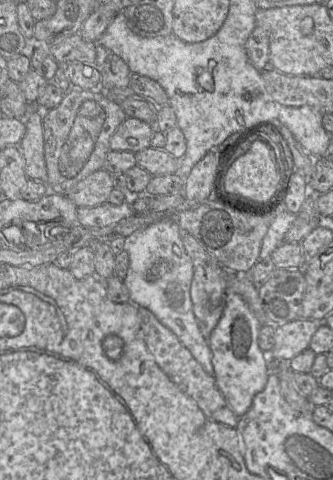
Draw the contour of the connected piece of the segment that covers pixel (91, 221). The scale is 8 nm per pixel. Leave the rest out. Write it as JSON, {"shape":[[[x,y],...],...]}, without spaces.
{"shape":[[[132,200],[121,205],[106,202],[96,207],[77,209],[77,219],[80,226],[85,228],[102,228],[116,224],[135,215]]]}

